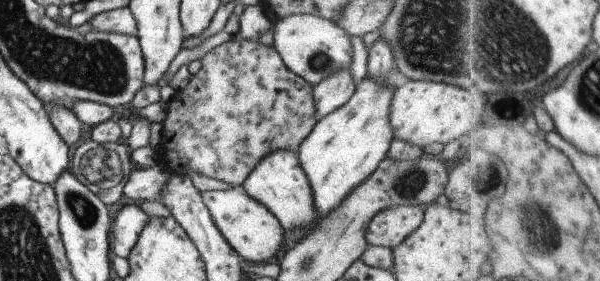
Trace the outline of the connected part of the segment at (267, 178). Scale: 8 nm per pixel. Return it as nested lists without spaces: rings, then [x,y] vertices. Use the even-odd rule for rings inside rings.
[[[275,150],[267,154],[263,160],[259,160],[255,172],[247,176],[241,187],[253,200],[263,204],[279,220],[284,230],[307,228],[307,224],[315,224],[313,190],[309,186],[307,172],[303,172],[301,168],[298,153],[291,150]]]

